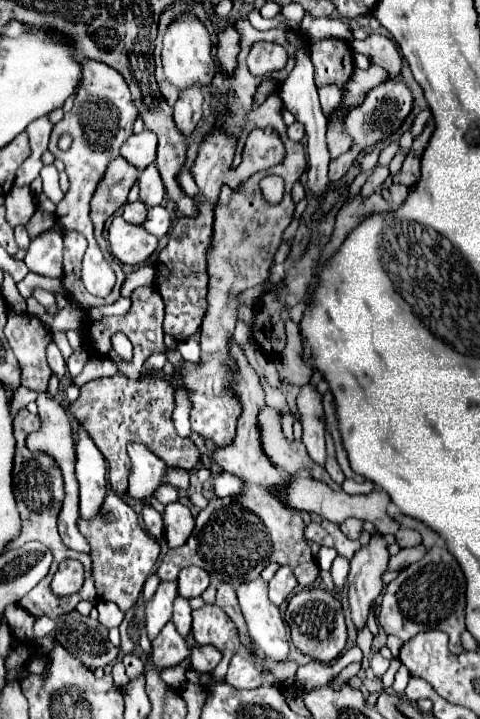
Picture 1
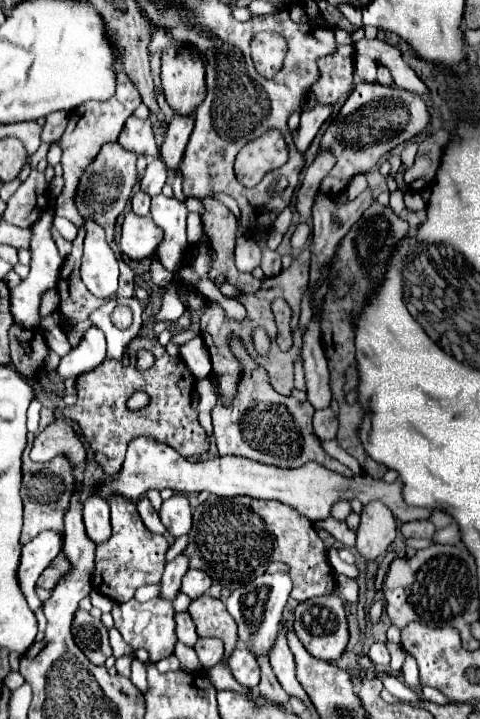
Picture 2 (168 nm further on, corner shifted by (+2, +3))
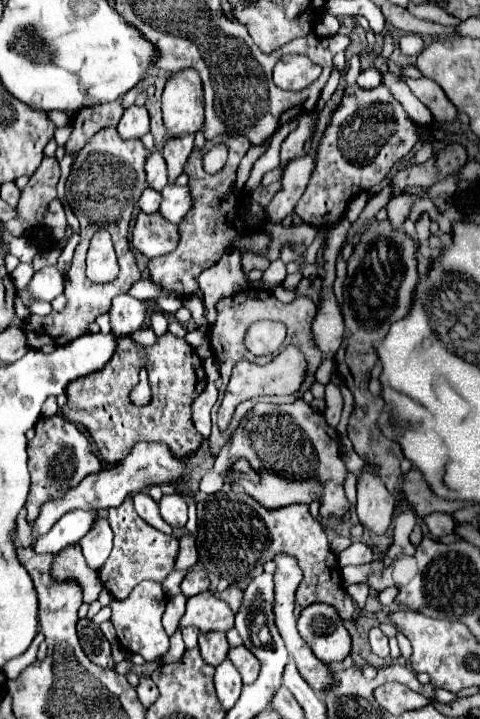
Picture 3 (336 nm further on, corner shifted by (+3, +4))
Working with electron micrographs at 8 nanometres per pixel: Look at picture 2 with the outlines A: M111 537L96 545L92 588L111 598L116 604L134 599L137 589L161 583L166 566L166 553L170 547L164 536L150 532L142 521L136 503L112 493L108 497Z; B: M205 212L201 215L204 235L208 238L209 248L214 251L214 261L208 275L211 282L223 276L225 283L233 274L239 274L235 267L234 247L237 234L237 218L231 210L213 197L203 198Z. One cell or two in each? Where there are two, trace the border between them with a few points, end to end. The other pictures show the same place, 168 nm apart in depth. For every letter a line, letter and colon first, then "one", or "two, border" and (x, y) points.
A: one
B: one

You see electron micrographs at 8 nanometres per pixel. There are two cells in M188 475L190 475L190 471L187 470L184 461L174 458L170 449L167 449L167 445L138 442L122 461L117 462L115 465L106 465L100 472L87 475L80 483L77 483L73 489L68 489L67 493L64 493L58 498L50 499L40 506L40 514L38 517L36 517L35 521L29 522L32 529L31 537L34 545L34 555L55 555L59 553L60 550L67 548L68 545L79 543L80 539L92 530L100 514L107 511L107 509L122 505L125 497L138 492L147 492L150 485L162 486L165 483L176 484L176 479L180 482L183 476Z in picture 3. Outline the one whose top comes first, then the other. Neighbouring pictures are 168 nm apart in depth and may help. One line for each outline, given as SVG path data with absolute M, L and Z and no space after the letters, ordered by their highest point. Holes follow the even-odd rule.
M138 442L125 459L115 465L106 465L100 470L87 475L77 483L73 489L54 499L50 499L40 506L40 514L35 521L29 522L33 545L37 538L48 533L66 513L75 510L99 510L102 514L107 509L122 505L124 498L138 492L147 492L150 485L162 486L165 483L176 484L183 476L190 475L184 461L174 458L167 445L161 443Z
M75 510L66 513L48 533L37 538L34 555L55 555L70 544L80 542L100 516L99 510Z

